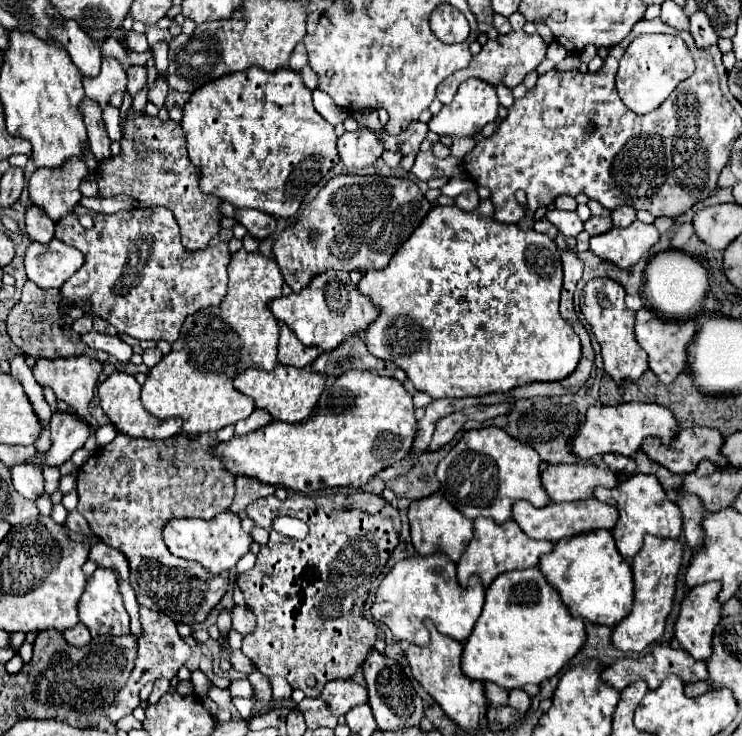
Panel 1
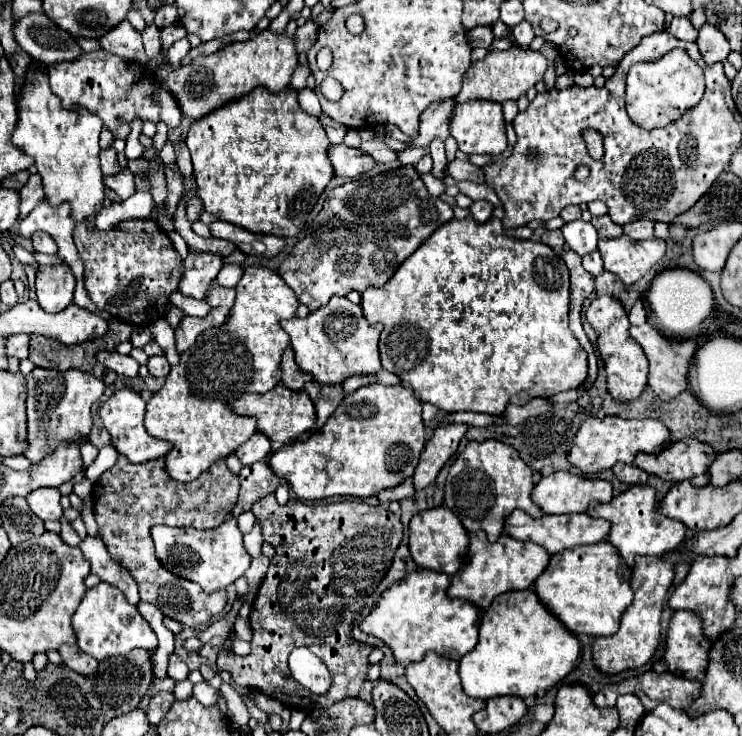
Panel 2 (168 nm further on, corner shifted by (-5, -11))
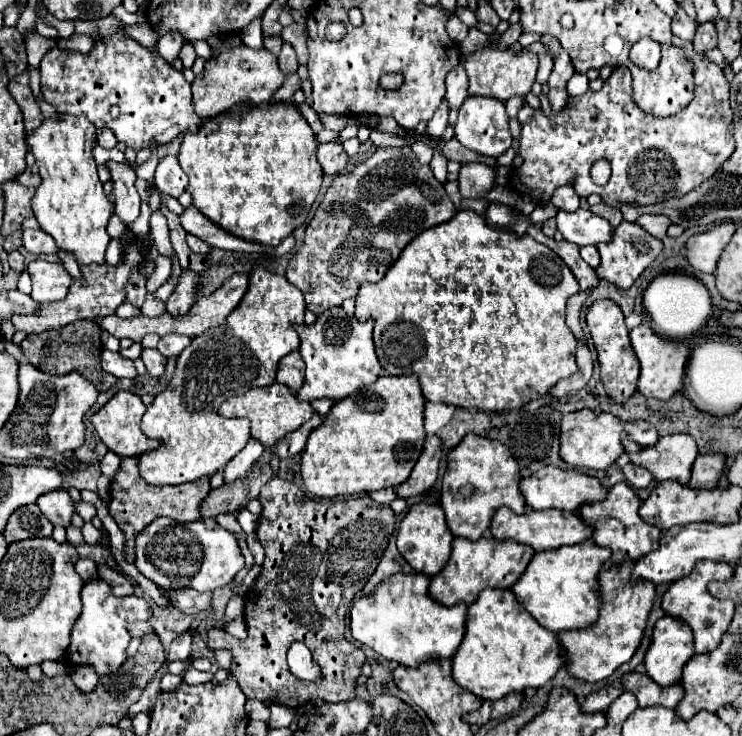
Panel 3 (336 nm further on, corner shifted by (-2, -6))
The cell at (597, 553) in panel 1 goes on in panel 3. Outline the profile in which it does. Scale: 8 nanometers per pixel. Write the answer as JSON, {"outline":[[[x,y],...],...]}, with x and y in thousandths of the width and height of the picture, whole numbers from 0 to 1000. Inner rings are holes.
{"outline":[[[799,734],[786,739],[756,742],[740,750],[721,750],[708,780],[691,793],[689,804],[699,821],[737,856],[775,856],[799,848],[810,826],[810,813],[805,807],[805,780],[813,764],[823,755],[821,745],[802,742]]]}

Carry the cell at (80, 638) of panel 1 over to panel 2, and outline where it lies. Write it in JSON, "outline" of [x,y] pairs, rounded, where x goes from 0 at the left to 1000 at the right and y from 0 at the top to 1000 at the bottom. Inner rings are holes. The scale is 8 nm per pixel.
{"outline":[[[86,876],[86,879],[78,879],[78,887],[84,890],[86,901],[100,909],[102,914],[108,917],[121,917],[129,912],[132,906],[132,898],[124,895],[121,890],[113,890],[113,885],[108,885],[102,876]]]}

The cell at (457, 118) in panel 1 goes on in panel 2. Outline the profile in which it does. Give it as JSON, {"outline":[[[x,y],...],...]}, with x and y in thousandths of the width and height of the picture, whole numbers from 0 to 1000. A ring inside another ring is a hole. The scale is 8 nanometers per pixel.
{"outline":[[[631,137],[617,143],[606,162],[606,183],[631,211],[674,211],[685,200],[674,140]]]}

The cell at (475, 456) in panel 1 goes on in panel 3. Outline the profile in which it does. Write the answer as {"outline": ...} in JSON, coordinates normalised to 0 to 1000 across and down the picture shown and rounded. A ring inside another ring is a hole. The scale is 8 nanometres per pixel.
{"outline":[[[632,587],[605,617],[602,641],[597,647],[594,688],[602,701],[602,715],[613,728],[646,734],[659,726],[664,696],[675,688],[689,690],[694,698],[708,696],[708,679],[699,668],[699,630],[689,620],[689,611],[670,598],[648,595]]]}

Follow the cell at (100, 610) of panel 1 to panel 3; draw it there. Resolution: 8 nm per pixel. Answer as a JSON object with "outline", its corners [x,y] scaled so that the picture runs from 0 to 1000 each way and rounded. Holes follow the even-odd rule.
{"outline":[[[125,785],[112,796],[109,815],[112,815],[112,832],[98,851],[96,878],[90,883],[88,897],[96,905],[123,905],[131,913],[131,918],[155,916],[160,905],[168,899],[168,886],[177,872],[171,848],[185,842],[201,842],[204,826],[193,813],[185,810],[155,813],[147,793],[136,785]]]}

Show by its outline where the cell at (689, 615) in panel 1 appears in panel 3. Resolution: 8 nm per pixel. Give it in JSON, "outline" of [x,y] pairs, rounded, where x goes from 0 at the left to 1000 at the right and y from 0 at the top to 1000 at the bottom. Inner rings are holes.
{"outline":[[[894,837],[880,853],[880,867],[869,886],[869,913],[891,932],[915,929],[918,910],[934,889],[937,878],[929,851],[912,840]]]}

